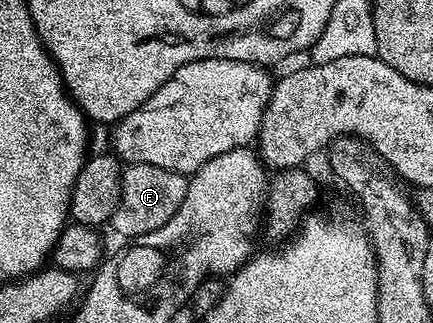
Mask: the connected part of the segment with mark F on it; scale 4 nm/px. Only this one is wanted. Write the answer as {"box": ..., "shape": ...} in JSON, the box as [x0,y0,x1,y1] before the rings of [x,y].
{"box":[109,162,188,240],"shape":[[[132,162],[123,166],[121,196],[117,208],[111,214],[109,223],[123,240],[134,240],[149,232],[157,232],[161,224],[169,224],[181,208],[187,191],[188,175],[169,172],[169,168],[157,168],[157,164],[137,164]]]}

